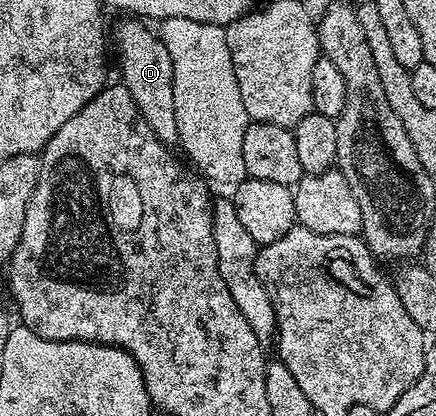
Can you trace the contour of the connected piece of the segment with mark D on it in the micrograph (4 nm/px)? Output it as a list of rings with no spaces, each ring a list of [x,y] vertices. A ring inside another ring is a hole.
[[[123,18],[115,28],[113,48],[119,51],[119,72],[121,82],[133,94],[133,102],[137,102],[137,110],[141,110],[141,118],[164,142],[175,142],[179,139],[177,130],[177,106],[173,106],[173,58],[169,58],[169,50],[165,50],[165,42],[159,37],[154,27],[148,26],[139,18]]]

